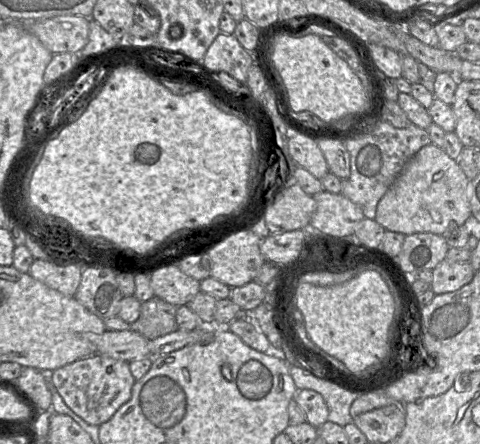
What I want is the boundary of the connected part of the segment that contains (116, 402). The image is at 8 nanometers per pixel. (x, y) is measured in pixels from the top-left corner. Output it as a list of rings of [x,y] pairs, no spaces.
[[[101,354],[84,357],[46,374],[66,405],[87,423],[97,426],[108,421],[131,398],[136,382],[129,362]]]

